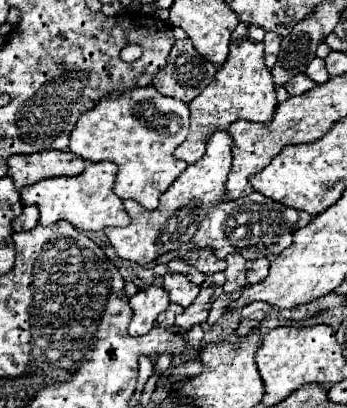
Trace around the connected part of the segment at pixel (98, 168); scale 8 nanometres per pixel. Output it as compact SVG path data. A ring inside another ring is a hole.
M112 162L88 164L86 170L74 178L64 176L64 178L48 178L36 182L32 186L22 188L20 196L22 196L22 204L38 204L42 226L50 226L58 220L66 220L84 232L104 230L110 226L128 226L130 216L126 214L122 200L112 192L114 178L116 178L116 164Z

